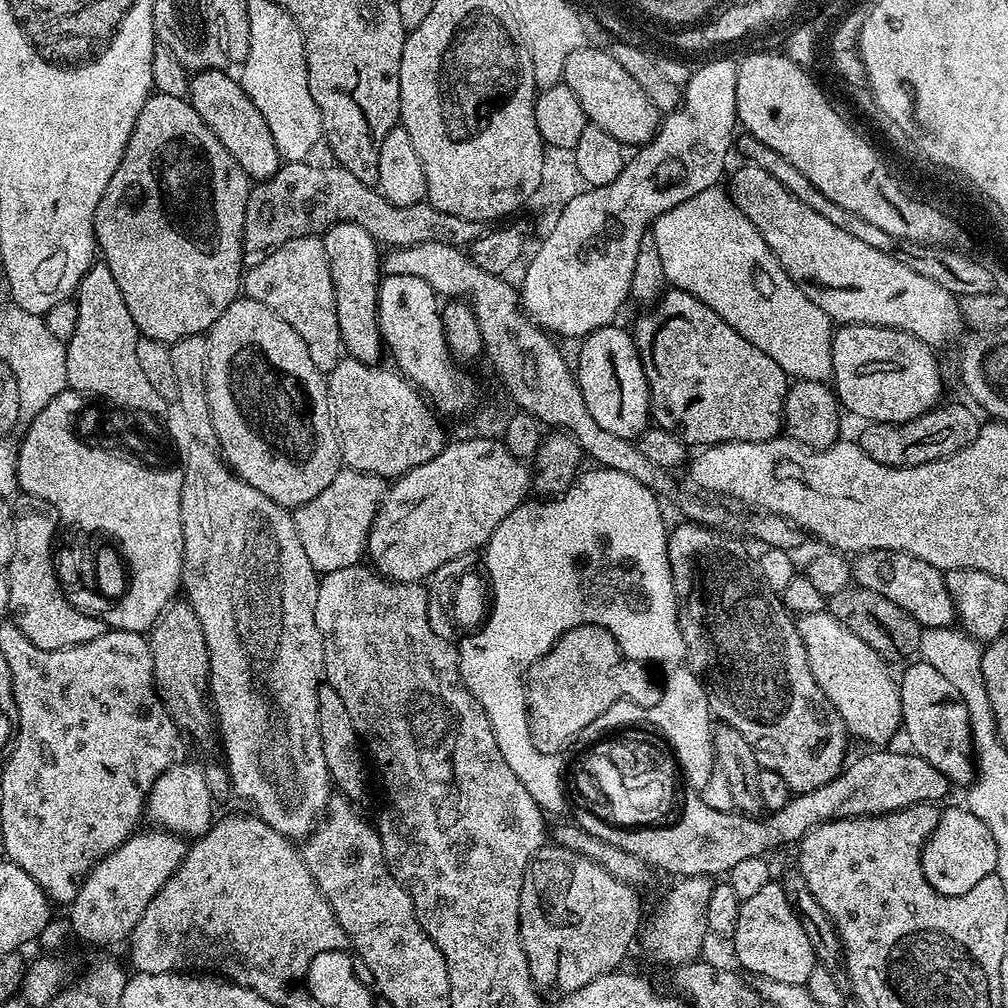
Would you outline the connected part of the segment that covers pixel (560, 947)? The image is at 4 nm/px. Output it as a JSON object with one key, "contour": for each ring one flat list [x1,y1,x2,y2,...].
{"contour":[[545,846,532,857,520,895,520,941,530,966,532,983,549,997,563,998,582,990,594,978,619,969,631,944,635,945,642,928,640,896,633,885,614,878,590,858,569,848]]}

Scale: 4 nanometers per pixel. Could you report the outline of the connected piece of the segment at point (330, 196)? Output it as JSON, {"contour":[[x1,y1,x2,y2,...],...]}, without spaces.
{"contour":[[313,162,281,163,275,176,261,180,249,191,246,202,246,218,244,219,244,239,242,241,242,259,248,268,258,266,262,258,274,254,286,242,303,236,320,236,334,224,357,224,374,238,377,245,389,249,414,246,418,242,446,242,455,248,471,245,473,240,483,236,486,231,485,221,458,218,458,214,446,214,433,204,421,202,414,206,394,206,385,196,381,196,375,187,358,182,350,170,339,166,319,168]]}

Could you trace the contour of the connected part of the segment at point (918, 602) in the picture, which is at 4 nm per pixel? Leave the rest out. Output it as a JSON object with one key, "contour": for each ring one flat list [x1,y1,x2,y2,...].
{"contour":[[908,552,859,553,854,560,854,580,859,587,874,590,874,594,882,594,882,598,902,606,924,628,950,628,957,623,956,603,950,590,946,590,944,572]]}

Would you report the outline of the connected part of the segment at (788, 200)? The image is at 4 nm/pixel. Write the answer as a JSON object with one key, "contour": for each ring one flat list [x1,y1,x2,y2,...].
{"contour":[[747,162,741,163,741,165,741,168,733,174,732,181,726,184,728,196,734,202,734,206,738,206,738,210,742,210,742,214,746,214,746,218,750,218,750,222,754,222,758,234,762,234,766,246,770,246,770,250,780,260,781,266,792,276,792,281,794,281,794,283,799,286,799,288,801,288,832,321,839,322,841,325,877,324,883,328,897,328,903,332,912,333,912,335,917,336,923,344,929,346,944,344,955,334,956,323,960,320,960,312,956,309,956,304,958,304,957,297,953,296,950,290,938,286,938,282,934,282,934,278,926,278,922,274,918,274,918,270,910,270,910,266,902,266,902,262,898,262,895,256,886,254,882,250,874,250,874,246,866,246,866,242,862,242,858,238,846,234,846,230,838,230,838,226,834,226,834,222,822,218,822,214,814,214,814,210,810,210,810,206,806,206,806,202,798,202,798,198,794,198,794,194,790,194,786,190,786,186,782,186,782,182,778,182,778,178,766,174,766,170,758,170,758,166,754,166]]}

